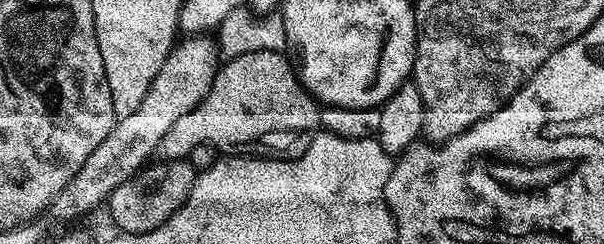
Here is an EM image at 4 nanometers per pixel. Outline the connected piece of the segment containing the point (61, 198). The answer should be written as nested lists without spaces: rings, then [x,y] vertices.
[[[190,35],[182,40],[171,49],[164,67],[160,67],[156,79],[152,79],[152,87],[148,87],[144,103],[140,103],[132,115],[115,120],[108,139],[104,139],[104,143],[100,143],[100,147],[96,147],[96,151],[84,159],[84,167],[80,167],[68,187],[56,195],[48,210],[48,217],[52,220],[64,221],[68,217],[78,217],[96,208],[101,201],[103,204],[110,193],[120,187],[120,183],[130,180],[143,168],[144,161],[152,153],[159,152],[164,135],[168,135],[172,123],[176,123],[180,115],[188,115],[188,111],[195,109],[204,99],[220,68],[219,44],[210,35]]]

